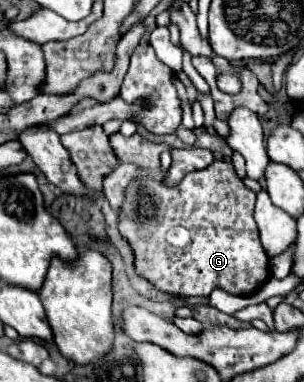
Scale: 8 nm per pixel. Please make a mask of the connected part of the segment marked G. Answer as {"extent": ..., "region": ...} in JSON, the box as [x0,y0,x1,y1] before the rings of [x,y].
{"extent":[110,132,270,296],"region":[[[114,132],[114,134],[110,136],[110,144],[112,144],[116,156],[120,158],[120,162],[134,162],[134,164],[140,164],[140,168],[142,168],[142,174],[140,174],[140,178],[138,178],[140,184],[138,184],[138,186],[130,186],[130,188],[126,190],[126,200],[124,200],[122,210],[120,210],[120,234],[122,234],[122,238],[126,238],[126,240],[130,242],[130,246],[132,246],[132,250],[134,250],[134,254],[136,254],[136,270],[138,270],[138,274],[142,274],[144,278],[148,278],[156,288],[160,288],[160,290],[164,290],[164,292],[170,292],[170,294],[174,294],[174,296],[208,296],[216,286],[224,288],[224,290],[230,292],[230,294],[250,296],[250,294],[256,290],[256,286],[262,284],[262,282],[268,278],[268,274],[270,274],[268,256],[266,256],[266,252],[264,252],[264,248],[262,248],[262,244],[260,244],[258,228],[256,228],[256,222],[254,222],[254,218],[252,218],[256,194],[254,194],[252,190],[248,190],[248,188],[242,184],[242,180],[236,176],[236,170],[234,170],[232,162],[214,160],[210,166],[206,166],[206,168],[202,168],[202,170],[198,170],[198,172],[188,174],[188,176],[182,180],[182,184],[178,184],[178,186],[174,186],[174,188],[166,188],[164,184],[160,184],[160,182],[162,182],[162,174],[158,172],[158,168],[160,168],[160,154],[172,150],[168,144],[156,144],[156,142],[144,140],[138,132],[132,134],[132,136],[122,136],[120,132]]]}

